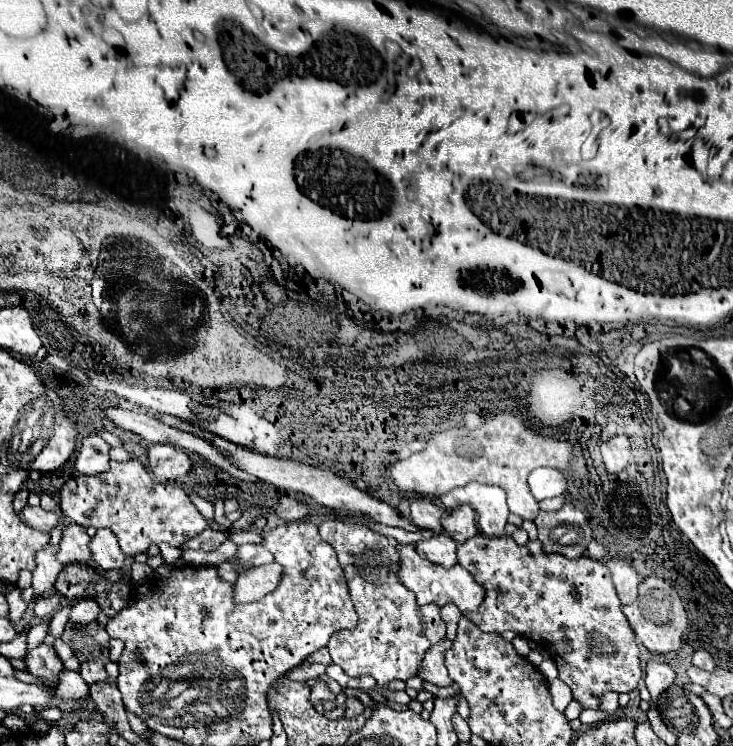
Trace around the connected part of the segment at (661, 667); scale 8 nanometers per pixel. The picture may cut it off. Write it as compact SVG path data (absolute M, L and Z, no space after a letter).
M649 661L645 667L645 685L651 693L651 703L657 703L659 697L665 693L667 687L671 687L675 681L675 671L659 661Z

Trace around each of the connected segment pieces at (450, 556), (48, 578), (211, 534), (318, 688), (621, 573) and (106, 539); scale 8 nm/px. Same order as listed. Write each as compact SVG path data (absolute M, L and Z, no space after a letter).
M441 533L439 537L429 537L417 543L417 551L421 557L429 559L431 563L437 563L441 567L455 567L457 565L457 545L455 541Z
M49 545L41 551L37 551L37 557L35 557L37 567L33 571L33 583L31 583L35 595L43 595L49 589L53 589L53 583L55 583L59 571L63 569L63 565L57 563L55 553L57 553L57 549L49 547Z
M205 529L205 531L201 531L201 535L197 535L197 539L189 539L189 543L185 543L185 547L181 547L181 551L185 551L185 549L213 551L213 549L217 549L225 539L227 539L227 535L225 535L223 531Z
M317 683L317 685L313 685L313 689L311 689L311 701L313 701L313 705L323 703L325 699L335 699L335 695L329 693L327 683Z
M619 559L607 561L607 567L613 575L613 583L615 583L621 605L633 603L637 599L637 587L639 587L639 575L635 573L635 569Z
M97 529L97 535L91 539L89 549L99 569L121 569L125 563L125 553L109 529Z

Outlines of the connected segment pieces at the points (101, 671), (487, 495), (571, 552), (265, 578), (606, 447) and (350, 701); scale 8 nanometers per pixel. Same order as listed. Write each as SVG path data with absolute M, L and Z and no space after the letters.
M95 621L87 625L68 623L61 638L73 647L75 655L79 657L79 671L89 685L107 681L105 663L109 661L109 635L103 627L99 627Z
M467 483L465 487L457 487L441 497L445 509L453 509L459 505L471 505L479 515L479 527L489 537L505 535L503 527L507 525L509 507L505 503L505 491L497 485L483 483Z
M565 503L559 511L541 511L535 519L545 553L581 557L591 541L591 527L583 511Z
M277 563L253 567L245 573L241 573L235 581L233 589L233 601L235 603L249 603L261 599L265 593L277 587L281 577L281 567Z
M615 435L607 441L603 441L601 443L601 455L603 455L605 469L609 473L623 471L629 465L629 455L631 455L627 437L625 435Z
M347 697L347 703L345 703L345 705L347 705L345 715L343 715L345 719L347 719L347 717L349 717L349 719L351 719L351 717L355 719L355 717L357 717L357 715L361 715L361 713L363 713L363 709L365 709L365 707L363 707L363 703L361 703L357 697Z

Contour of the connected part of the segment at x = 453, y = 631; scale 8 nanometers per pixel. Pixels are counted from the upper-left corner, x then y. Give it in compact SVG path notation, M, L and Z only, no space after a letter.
M449 603L449 605L441 607L441 617L447 623L447 639L453 641L457 635L457 623L461 619L461 611L457 611L457 607L453 607L453 603Z

